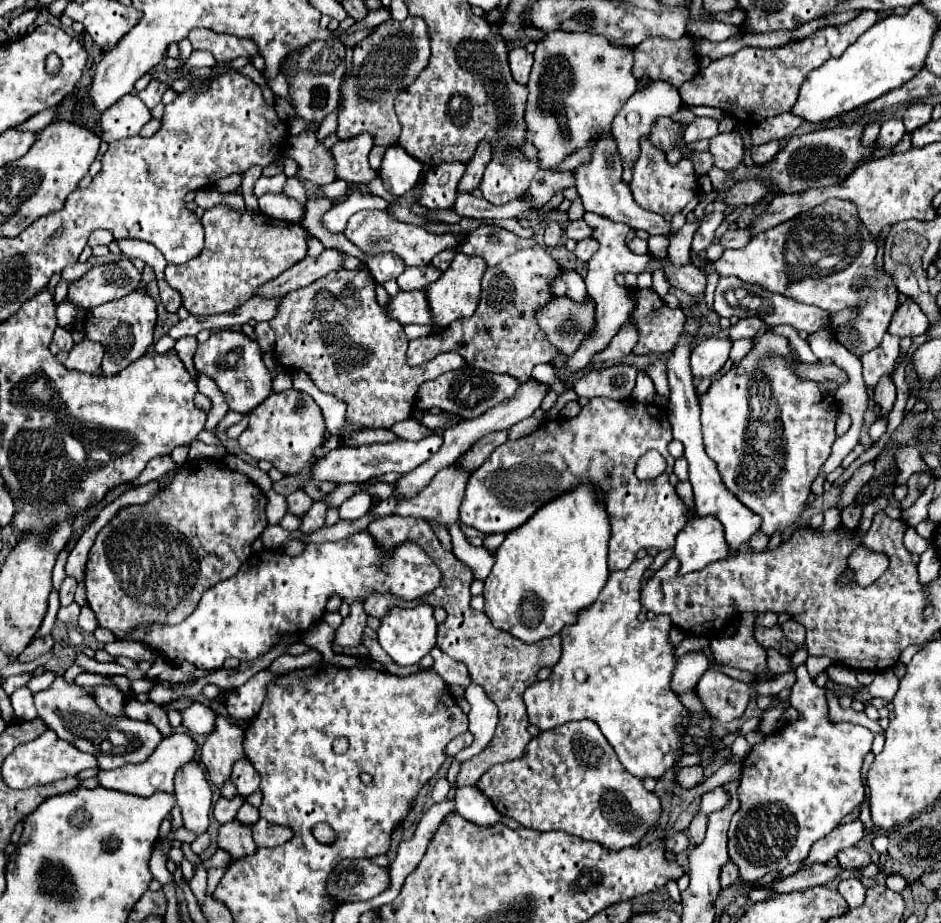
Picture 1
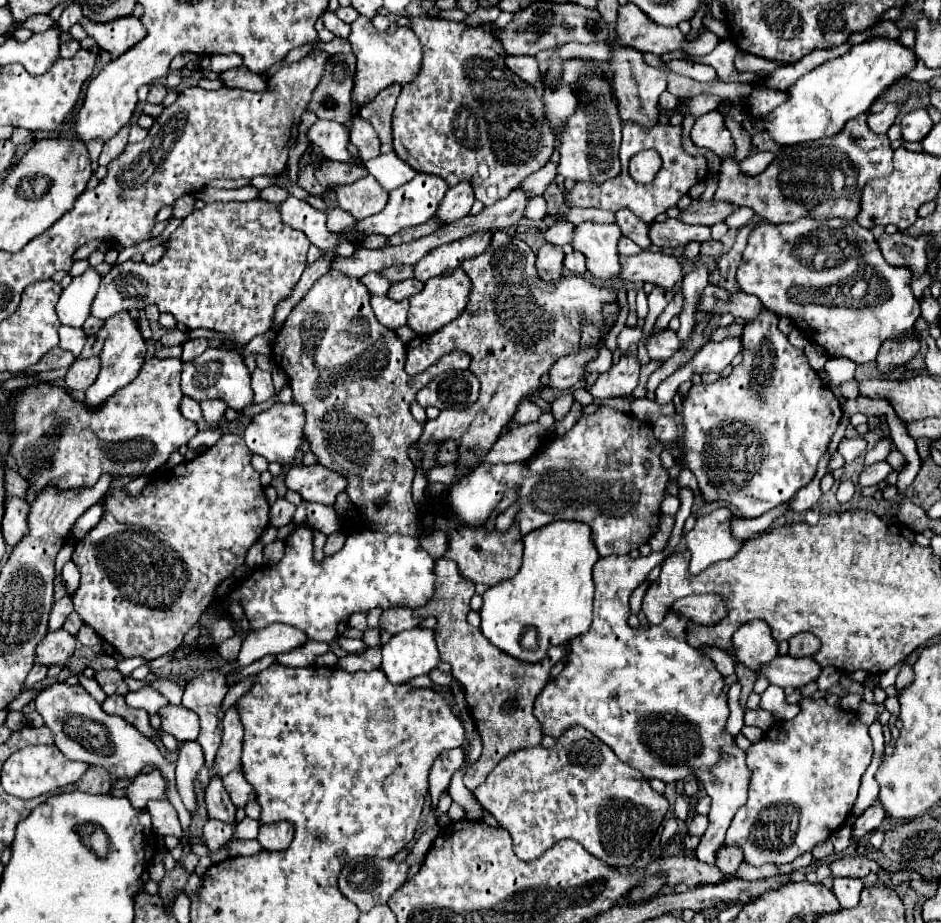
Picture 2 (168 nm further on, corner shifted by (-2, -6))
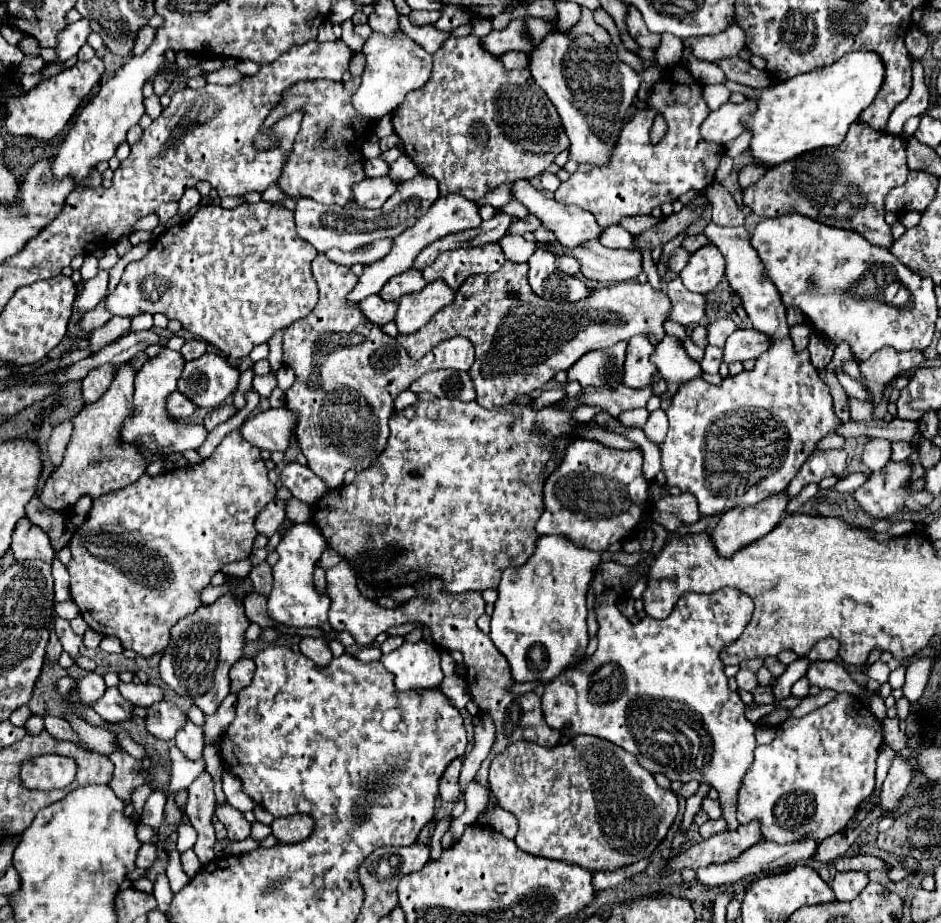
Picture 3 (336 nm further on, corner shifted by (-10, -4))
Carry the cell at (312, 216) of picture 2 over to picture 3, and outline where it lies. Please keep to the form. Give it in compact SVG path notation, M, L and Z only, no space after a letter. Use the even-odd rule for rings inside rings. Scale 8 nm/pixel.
M418 174L406 182L398 184L398 190L386 200L386 204L378 210L368 208L356 208L356 206L326 206L308 198L302 198L296 202L294 218L298 236L306 242L310 242L318 252L326 252L330 248L352 252L364 244L370 244L378 238L394 238L402 230L414 226L414 222L426 214L426 210L432 206L432 202L438 198L438 184L434 178Z

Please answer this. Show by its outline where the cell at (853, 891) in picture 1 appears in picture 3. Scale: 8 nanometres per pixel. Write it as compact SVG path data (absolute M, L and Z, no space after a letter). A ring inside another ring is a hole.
M838 872L830 882L834 896L838 902L854 900L868 884L868 876L864 872Z

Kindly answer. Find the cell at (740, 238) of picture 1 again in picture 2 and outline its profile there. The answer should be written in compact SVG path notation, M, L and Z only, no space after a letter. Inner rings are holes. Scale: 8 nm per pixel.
M706 240L706 242L702 242L702 254L718 258L722 254L722 242L718 242L718 240Z

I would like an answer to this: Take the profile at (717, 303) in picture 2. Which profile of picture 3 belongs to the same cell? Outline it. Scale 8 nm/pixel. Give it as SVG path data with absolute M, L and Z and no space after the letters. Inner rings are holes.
M674 278L668 282L668 298L672 300L672 312L670 312L672 320L684 326L692 326L704 318L706 298L702 294L694 294L686 290L680 278Z

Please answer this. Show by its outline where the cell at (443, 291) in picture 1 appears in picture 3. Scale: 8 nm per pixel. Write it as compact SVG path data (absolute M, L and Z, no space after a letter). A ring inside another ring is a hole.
M432 282L422 292L402 296L394 316L398 332L412 334L414 330L420 330L438 310L442 310L442 306L450 304L452 296L454 290L442 286L442 282Z

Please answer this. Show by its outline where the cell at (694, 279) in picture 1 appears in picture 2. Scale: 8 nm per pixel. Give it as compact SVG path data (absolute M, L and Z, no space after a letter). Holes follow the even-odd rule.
M644 250L636 256L622 256L622 276L632 282L652 282L664 290L674 290L684 278L682 264L676 256Z

